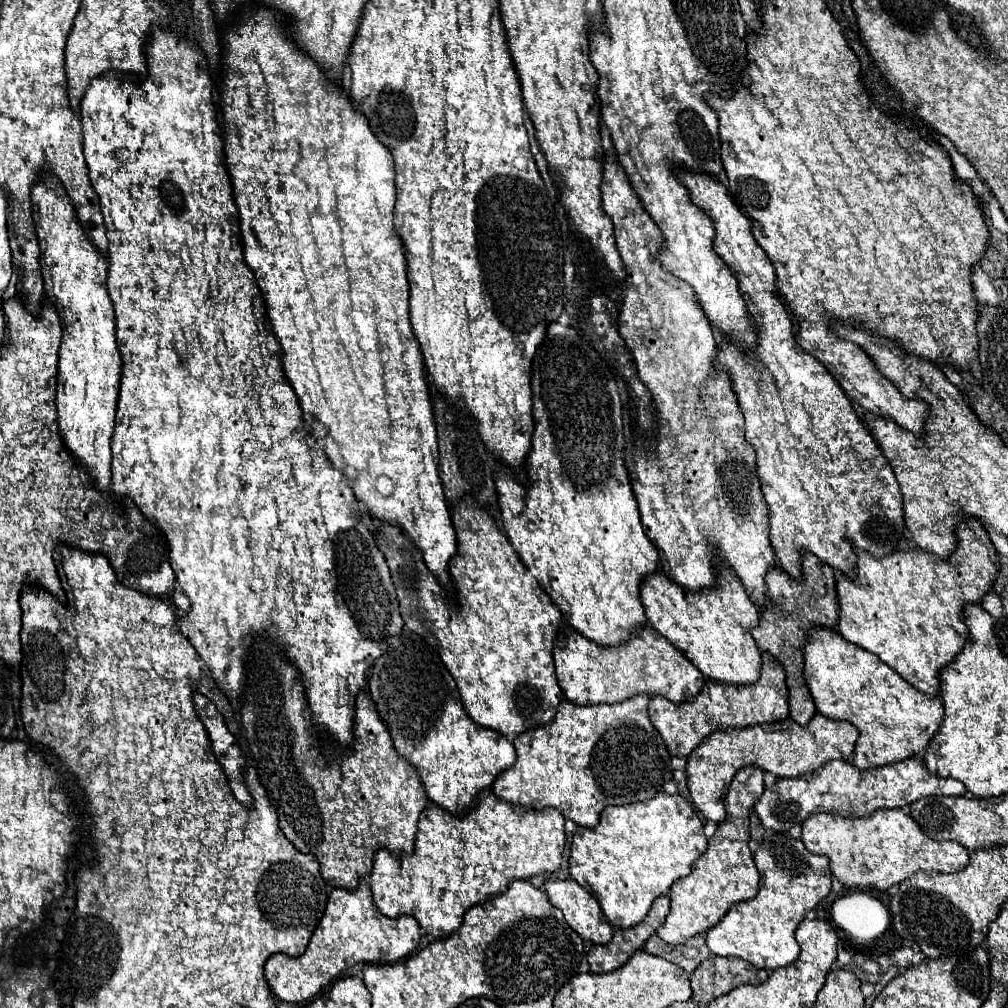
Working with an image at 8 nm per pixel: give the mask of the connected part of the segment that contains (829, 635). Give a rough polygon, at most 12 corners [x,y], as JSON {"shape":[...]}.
{"shape":[[814,628],[816,710],[872,770],[922,754],[944,706],[834,630]]}

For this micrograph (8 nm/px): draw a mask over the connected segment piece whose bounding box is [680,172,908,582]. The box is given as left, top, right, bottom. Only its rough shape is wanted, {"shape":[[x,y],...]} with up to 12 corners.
{"shape":[[680,172],[758,326],[720,340],[780,568],[900,550],[902,492],[796,342],[774,266],[716,178]]}

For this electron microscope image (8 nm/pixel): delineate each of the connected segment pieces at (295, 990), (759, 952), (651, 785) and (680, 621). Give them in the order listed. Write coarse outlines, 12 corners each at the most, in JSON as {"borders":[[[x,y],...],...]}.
{"borders":[[[366,880],[336,888],[298,958],[264,966],[272,994],[306,1002],[358,962],[420,944],[416,918],[386,918]],[[788,832],[754,862],[758,896],[708,930],[716,956],[772,972],[798,924],[830,894],[826,856]],[[650,698],[518,734],[492,792],[594,828],[672,780]],[[730,570],[686,592],[662,572],[650,626],[708,680],[760,680],[758,610]]]}

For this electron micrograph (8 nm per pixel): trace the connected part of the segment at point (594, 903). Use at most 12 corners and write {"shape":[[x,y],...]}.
{"shape":[[546,880],[550,902],[592,944],[612,926],[598,900],[574,880]]}

